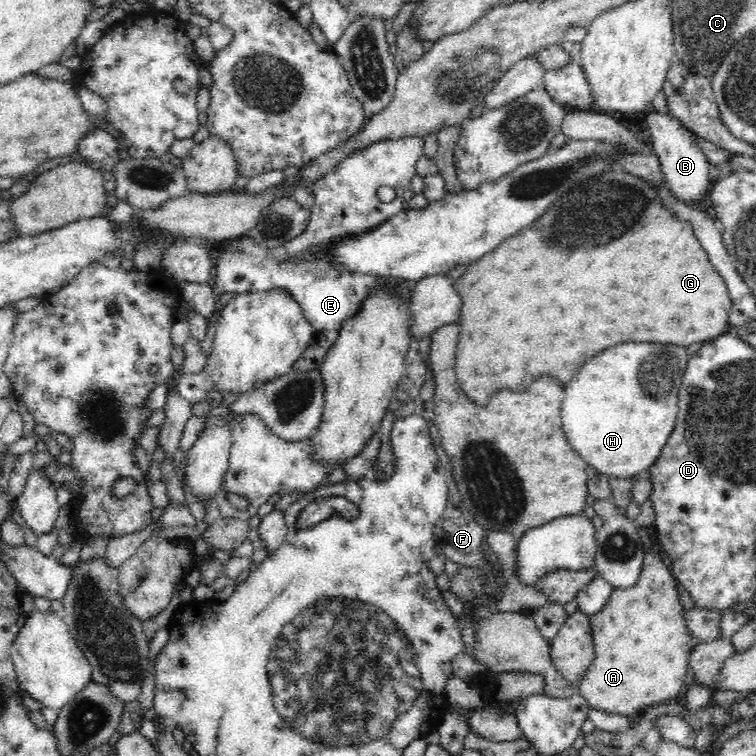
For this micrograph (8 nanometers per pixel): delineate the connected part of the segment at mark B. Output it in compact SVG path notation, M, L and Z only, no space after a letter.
M654 111L646 118L651 133L652 152L659 158L661 171L669 192L680 202L707 202L712 179L708 175L710 162L702 148L697 145L696 134L684 126L670 112Z

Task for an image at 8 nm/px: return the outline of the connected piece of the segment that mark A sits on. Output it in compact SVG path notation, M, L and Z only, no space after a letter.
M660 550L646 551L641 569L634 585L625 589L615 588L603 609L589 618L595 655L592 666L578 681L578 690L594 710L626 716L645 711L651 705L678 701L684 693L690 654L696 641L684 618L685 609L680 604L678 582Z

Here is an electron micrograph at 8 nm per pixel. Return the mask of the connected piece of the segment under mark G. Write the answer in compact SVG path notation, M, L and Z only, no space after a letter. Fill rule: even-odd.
M619 169L606 171L594 175L594 178L588 178L586 182L566 192L559 200L554 201L553 206L550 206L550 210L542 218L538 218L534 224L509 236L489 254L472 263L460 277L453 280L454 288L462 299L461 312L457 321L460 324L460 344L458 344L455 366L462 390L474 402L480 406L486 406L498 390L508 388L514 392L524 392L532 384L532 380L544 374L554 376L558 384L568 384L578 374L578 370L584 366L586 360L594 358L598 352L606 350L608 346L614 346L620 342L658 342L658 344L690 346L694 342L712 340L727 332L732 301L730 294L726 292L726 284L722 282L720 274L706 258L706 252L698 244L698 238L694 238L692 226L686 221L676 222L678 219L670 212L672 211L664 208L658 192L650 183Z

